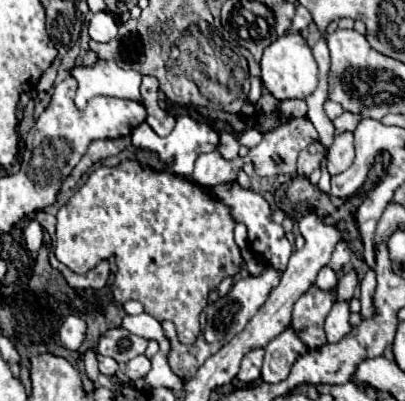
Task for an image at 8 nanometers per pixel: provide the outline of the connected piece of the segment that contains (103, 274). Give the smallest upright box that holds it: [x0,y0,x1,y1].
[49,249,111,289]

